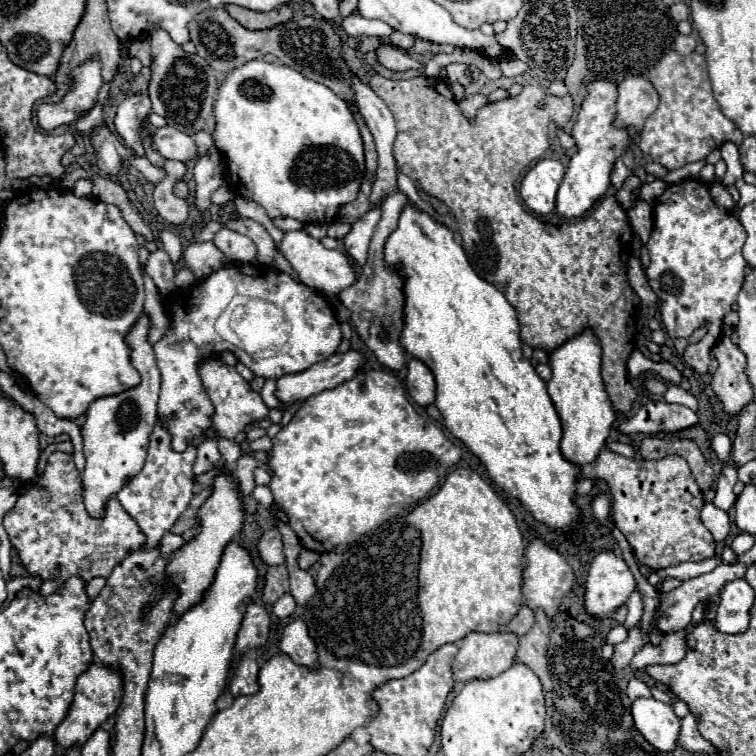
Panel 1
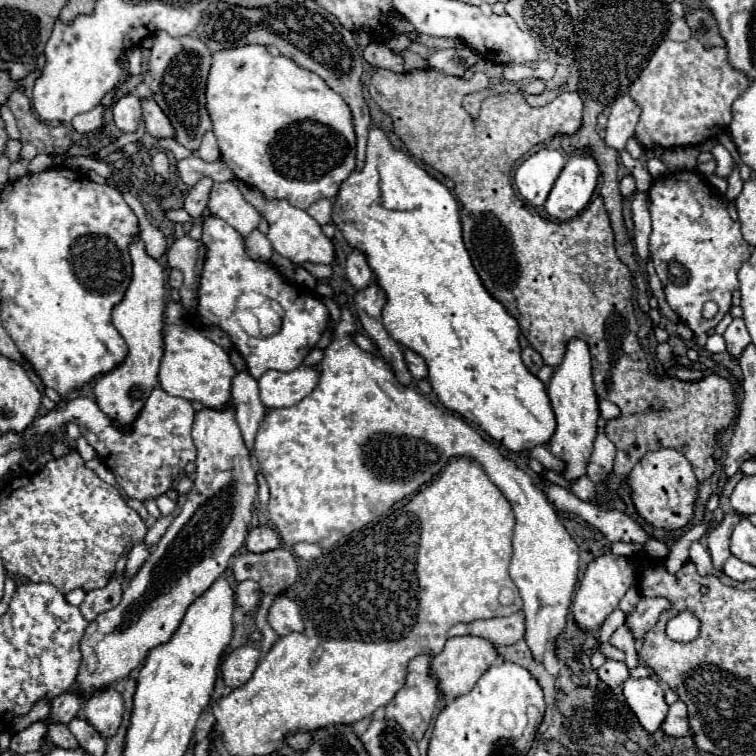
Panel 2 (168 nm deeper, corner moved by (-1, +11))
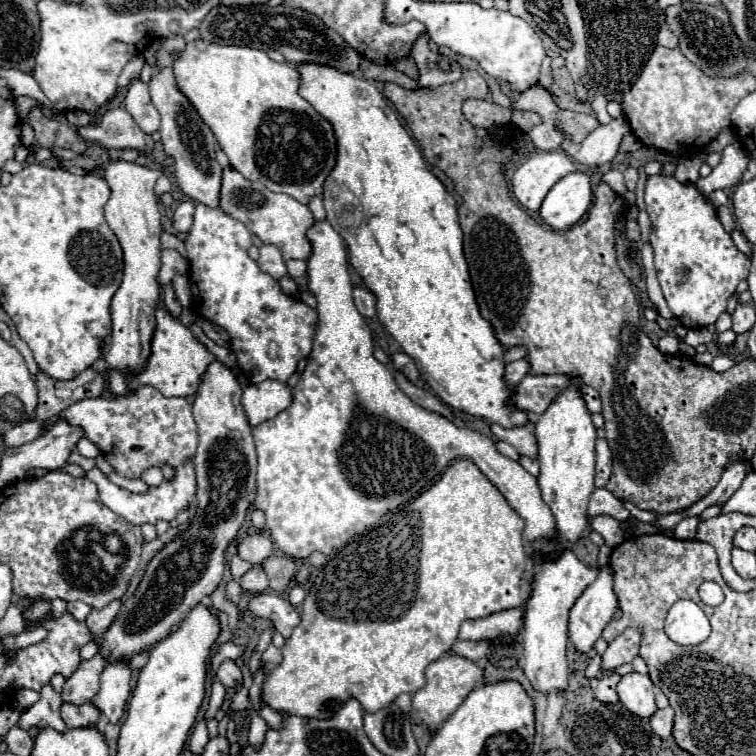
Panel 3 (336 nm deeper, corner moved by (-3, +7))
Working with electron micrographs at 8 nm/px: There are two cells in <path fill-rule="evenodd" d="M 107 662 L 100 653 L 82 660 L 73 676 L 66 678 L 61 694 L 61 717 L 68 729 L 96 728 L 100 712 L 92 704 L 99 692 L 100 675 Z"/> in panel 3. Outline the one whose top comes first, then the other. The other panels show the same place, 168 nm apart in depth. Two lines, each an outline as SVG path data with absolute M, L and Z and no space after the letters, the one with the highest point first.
M100 653L88 660L82 660L73 676L66 678L61 694L65 704L84 705L92 703L99 692L100 675L107 662Z
M62 702L61 717L68 729L96 728L100 712L92 703L77 706Z

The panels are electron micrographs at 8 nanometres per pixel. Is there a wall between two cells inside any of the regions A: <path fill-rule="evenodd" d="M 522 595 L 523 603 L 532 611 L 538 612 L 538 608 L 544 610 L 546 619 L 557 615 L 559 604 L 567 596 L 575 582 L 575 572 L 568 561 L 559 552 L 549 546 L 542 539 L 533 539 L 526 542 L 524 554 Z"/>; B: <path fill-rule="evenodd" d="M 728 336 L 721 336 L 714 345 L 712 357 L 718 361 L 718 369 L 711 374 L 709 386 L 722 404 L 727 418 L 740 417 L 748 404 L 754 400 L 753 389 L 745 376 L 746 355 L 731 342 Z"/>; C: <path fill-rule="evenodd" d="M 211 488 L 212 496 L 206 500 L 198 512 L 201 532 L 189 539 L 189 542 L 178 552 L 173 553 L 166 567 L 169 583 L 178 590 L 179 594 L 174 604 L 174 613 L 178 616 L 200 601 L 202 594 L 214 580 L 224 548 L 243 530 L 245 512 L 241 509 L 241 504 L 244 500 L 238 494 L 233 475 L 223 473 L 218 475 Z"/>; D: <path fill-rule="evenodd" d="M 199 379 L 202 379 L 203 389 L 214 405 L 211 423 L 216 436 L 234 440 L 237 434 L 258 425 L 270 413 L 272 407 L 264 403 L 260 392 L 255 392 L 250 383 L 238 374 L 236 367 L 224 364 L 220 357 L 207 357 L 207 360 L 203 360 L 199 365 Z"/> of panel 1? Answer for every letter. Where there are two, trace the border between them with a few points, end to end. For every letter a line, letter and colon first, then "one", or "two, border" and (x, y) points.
A: one
B: one
C: one
D: one

